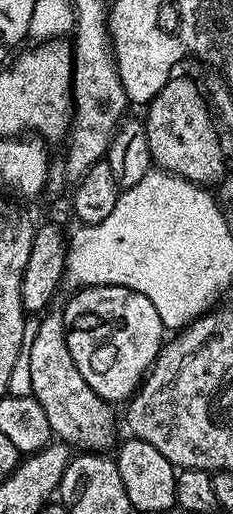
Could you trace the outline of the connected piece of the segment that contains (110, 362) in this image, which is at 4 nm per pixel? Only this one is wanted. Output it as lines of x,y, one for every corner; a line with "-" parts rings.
87,286
74,292
61,316
66,325
68,352
72,352
80,376
88,380
88,388
111,404
125,403
133,398
134,391
141,386
164,345
164,327
156,304
152,304
148,296
140,296
140,292
132,292
123,286

